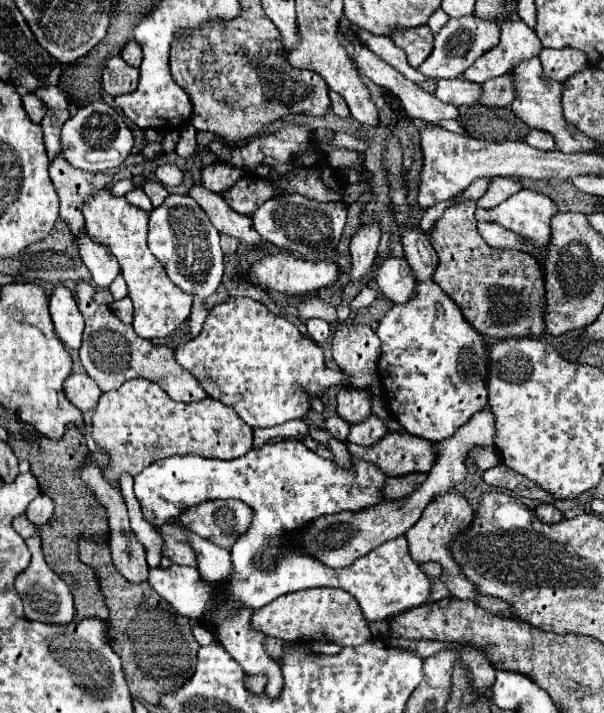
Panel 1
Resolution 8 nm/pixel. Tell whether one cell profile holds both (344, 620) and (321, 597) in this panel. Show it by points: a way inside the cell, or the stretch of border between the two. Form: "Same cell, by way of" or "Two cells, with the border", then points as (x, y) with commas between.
Same cell, by way of (323, 616)

